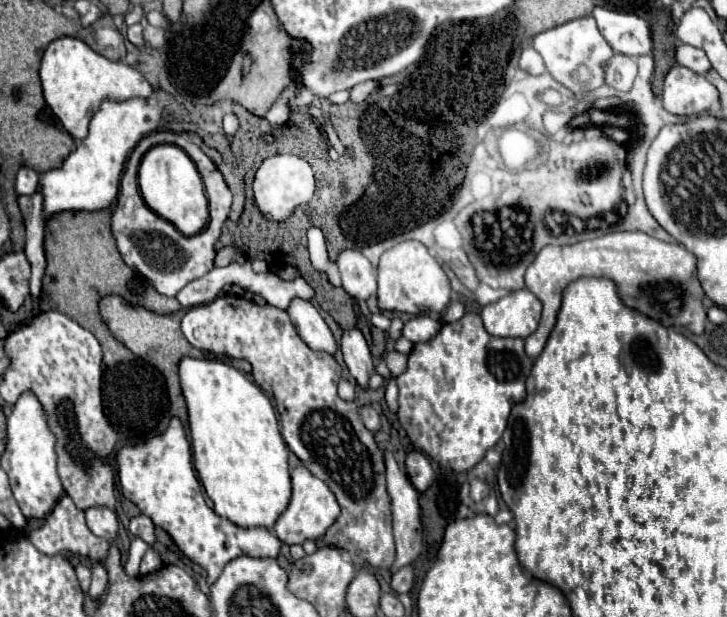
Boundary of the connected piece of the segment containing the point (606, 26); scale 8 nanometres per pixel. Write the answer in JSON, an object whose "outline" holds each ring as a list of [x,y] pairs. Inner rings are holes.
{"outline":[[[595,7],[593,17],[597,19],[601,35],[607,39],[615,53],[651,55],[653,39],[645,17],[635,13],[609,11],[603,7]]]}

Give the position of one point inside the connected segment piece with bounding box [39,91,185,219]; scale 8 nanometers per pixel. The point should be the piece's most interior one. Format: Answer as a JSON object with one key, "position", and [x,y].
{"position":[91,174]}

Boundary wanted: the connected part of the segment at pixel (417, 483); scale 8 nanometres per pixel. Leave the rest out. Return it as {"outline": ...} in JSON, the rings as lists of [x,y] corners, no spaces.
{"outline":[[[411,451],[407,455],[405,465],[407,465],[407,475],[409,475],[413,487],[417,489],[417,493],[425,493],[429,489],[429,485],[435,481],[435,471],[433,471],[429,459],[419,451]]]}

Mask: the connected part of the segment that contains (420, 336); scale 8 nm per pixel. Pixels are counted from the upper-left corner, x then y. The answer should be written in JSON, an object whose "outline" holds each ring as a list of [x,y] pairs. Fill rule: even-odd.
{"outline":[[[419,315],[419,317],[413,317],[411,321],[407,321],[401,329],[401,335],[405,339],[409,339],[411,343],[419,343],[419,341],[429,341],[431,335],[435,335],[435,321],[427,315]]]}

